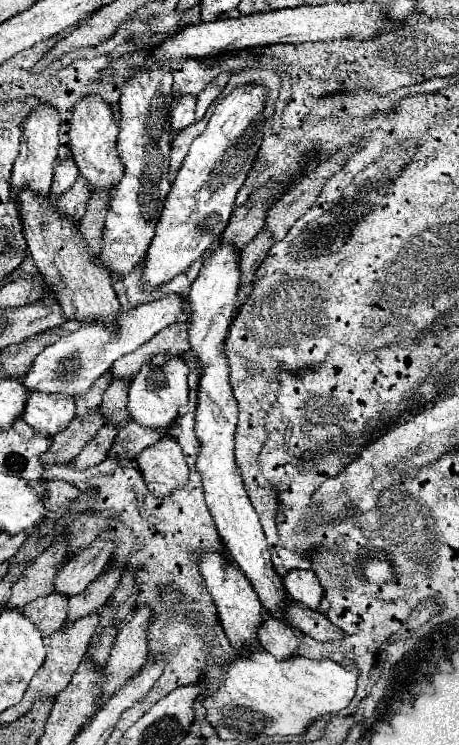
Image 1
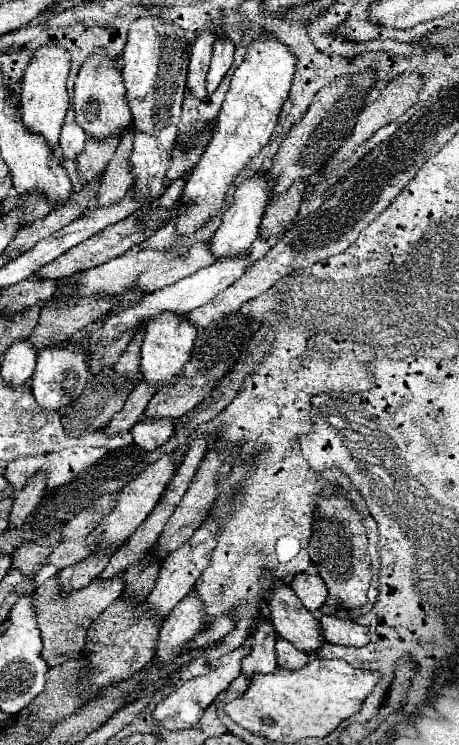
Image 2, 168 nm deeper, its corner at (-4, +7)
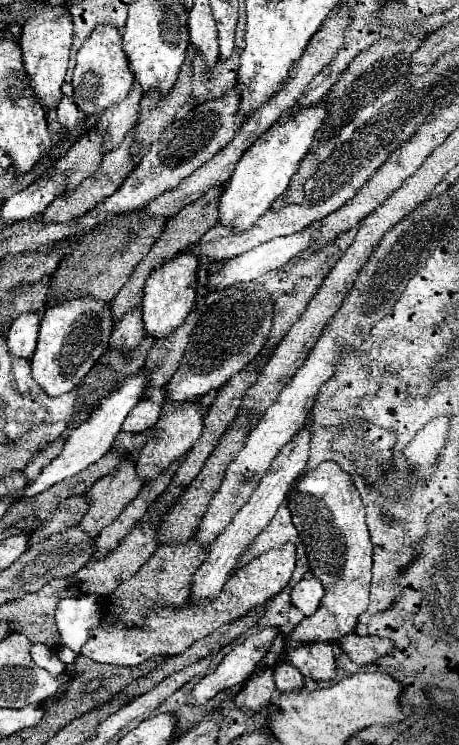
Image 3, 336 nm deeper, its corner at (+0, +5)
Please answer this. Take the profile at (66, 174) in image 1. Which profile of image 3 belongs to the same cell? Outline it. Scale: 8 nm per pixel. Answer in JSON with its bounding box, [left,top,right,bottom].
[57,96,79,128]

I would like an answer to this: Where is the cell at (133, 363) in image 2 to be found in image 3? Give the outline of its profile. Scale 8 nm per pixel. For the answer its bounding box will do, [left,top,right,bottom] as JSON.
[109,308,145,350]

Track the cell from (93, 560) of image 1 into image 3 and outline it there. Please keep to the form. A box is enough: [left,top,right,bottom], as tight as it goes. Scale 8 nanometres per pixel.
[137,398,207,482]

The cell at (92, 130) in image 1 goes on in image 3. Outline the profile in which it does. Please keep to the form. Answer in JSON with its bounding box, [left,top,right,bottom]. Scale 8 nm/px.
[73,24,133,114]

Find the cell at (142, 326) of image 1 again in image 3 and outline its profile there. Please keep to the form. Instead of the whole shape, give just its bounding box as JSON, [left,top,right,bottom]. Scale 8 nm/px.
[201,226,315,292]

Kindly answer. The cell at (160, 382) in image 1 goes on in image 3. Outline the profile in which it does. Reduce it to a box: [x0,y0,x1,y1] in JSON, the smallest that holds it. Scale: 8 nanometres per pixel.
[141,252,199,338]

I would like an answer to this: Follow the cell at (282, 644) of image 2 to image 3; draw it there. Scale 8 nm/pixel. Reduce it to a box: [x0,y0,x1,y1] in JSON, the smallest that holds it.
[275,660,305,692]

